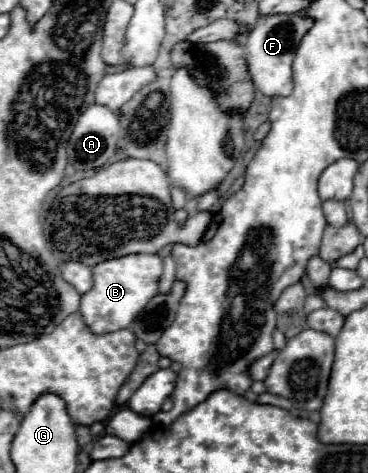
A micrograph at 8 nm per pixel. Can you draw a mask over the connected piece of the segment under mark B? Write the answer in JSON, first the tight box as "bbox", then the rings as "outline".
{"bbox":[79,254,163,332],"outline":[[[129,254],[121,260],[105,260],[93,268],[95,284],[81,298],[79,312],[93,332],[115,332],[117,328],[129,328],[145,304],[157,294],[157,284],[163,272],[163,260],[157,254]]]}

